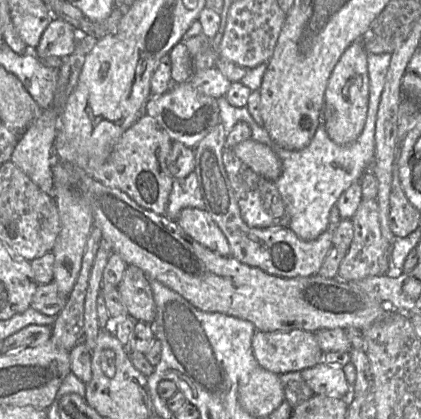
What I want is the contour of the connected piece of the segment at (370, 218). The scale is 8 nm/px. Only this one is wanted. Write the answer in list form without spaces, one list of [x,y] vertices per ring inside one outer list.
[[[362,199],[352,217],[353,241],[343,258],[337,277],[346,282],[356,282],[369,276],[386,275],[391,269],[392,245],[382,236],[379,221],[379,207],[376,199]]]

